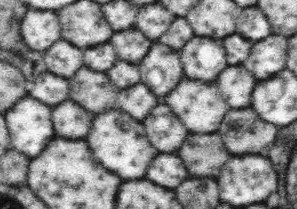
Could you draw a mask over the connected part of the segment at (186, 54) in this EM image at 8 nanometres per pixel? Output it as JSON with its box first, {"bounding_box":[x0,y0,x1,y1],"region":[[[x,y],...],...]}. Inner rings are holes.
{"bounding_box":[179,38,227,80],"region":[[[191,38],[181,50],[179,58],[183,62],[185,74],[195,80],[215,80],[221,70],[227,68],[225,50],[213,38]]]}

